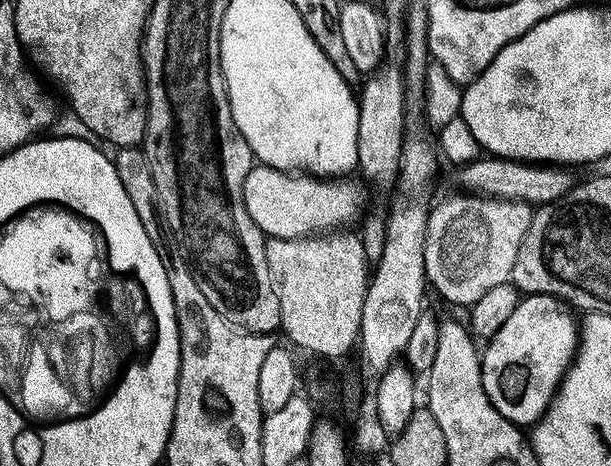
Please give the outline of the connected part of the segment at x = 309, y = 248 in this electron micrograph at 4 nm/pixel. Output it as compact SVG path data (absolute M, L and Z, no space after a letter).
M338 230L333 234L310 235L301 239L270 238L266 241L266 261L274 292L280 302L281 331L286 332L287 338L291 340L289 343L295 349L303 348L311 352L314 358L327 356L330 360L338 360L350 347L353 349L359 343L361 308L364 306L368 283L368 257L361 239L355 233L353 236L350 230Z

